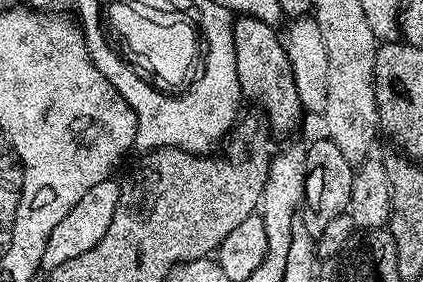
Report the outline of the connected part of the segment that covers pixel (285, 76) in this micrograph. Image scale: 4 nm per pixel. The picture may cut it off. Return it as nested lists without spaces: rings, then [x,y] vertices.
[[[237,16],[233,22],[233,41],[235,42],[235,70],[239,74],[241,95],[246,101],[257,100],[262,108],[264,119],[274,133],[285,136],[293,132],[301,124],[303,109],[299,100],[299,93],[295,86],[295,75],[292,74],[291,62],[288,60],[288,50],[282,37],[277,37],[278,29],[272,24],[263,22],[254,16]]]

